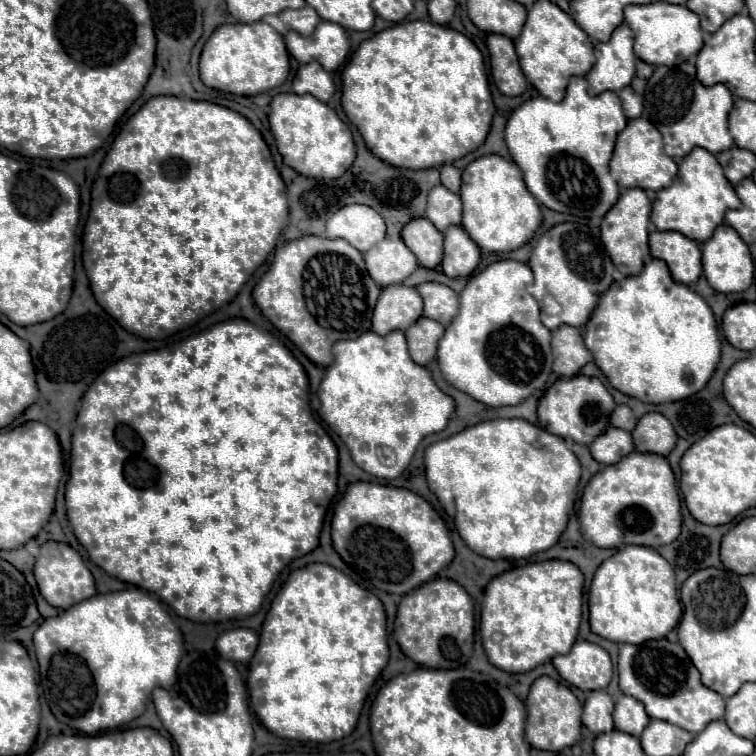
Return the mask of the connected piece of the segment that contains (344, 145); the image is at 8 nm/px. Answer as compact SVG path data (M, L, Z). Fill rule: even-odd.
M277 94L271 100L269 124L285 164L303 176L333 180L343 176L355 160L355 142L349 126L335 114L333 108L329 108L325 102L319 102L311 94Z

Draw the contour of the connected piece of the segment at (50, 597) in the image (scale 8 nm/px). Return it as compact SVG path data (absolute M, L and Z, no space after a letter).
M49 540L41 546L41 554L35 562L35 580L39 584L43 598L55 608L71 608L73 604L95 596L95 580L89 568L83 564L79 552L65 542Z

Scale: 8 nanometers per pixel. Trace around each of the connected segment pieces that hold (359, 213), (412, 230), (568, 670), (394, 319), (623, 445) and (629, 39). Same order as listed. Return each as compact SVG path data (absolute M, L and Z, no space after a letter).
M349 204L327 220L327 238L343 238L359 252L367 252L375 242L385 238L385 222L375 208Z
M413 218L401 230L403 242L417 256L425 268L437 268L443 258L443 232L439 232L427 218Z
M577 640L569 654L555 656L553 666L561 678L581 690L603 690L613 676L609 652L587 640Z
M395 284L381 290L373 312L373 332L387 334L391 330L407 330L423 314L423 298L417 288Z
M609 426L599 438L595 438L589 450L599 464L615 464L619 458L633 452L633 438L629 432Z
M621 24L611 34L609 42L595 44L597 62L585 76L591 90L601 94L603 90L617 92L631 84L635 76L635 52L633 52L633 30Z

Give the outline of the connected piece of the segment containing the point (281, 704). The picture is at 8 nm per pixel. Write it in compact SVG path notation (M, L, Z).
M329 564L293 570L271 602L259 648L249 666L249 698L263 726L275 736L299 742L333 742L355 730L369 688L389 660L385 610L381 600Z

